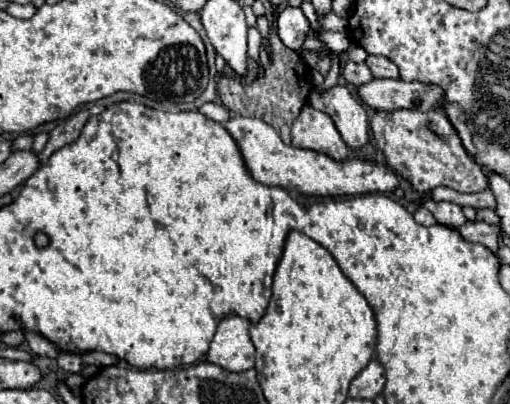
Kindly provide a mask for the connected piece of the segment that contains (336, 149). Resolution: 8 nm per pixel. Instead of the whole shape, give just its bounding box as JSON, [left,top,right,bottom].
[292,106,348,160]

